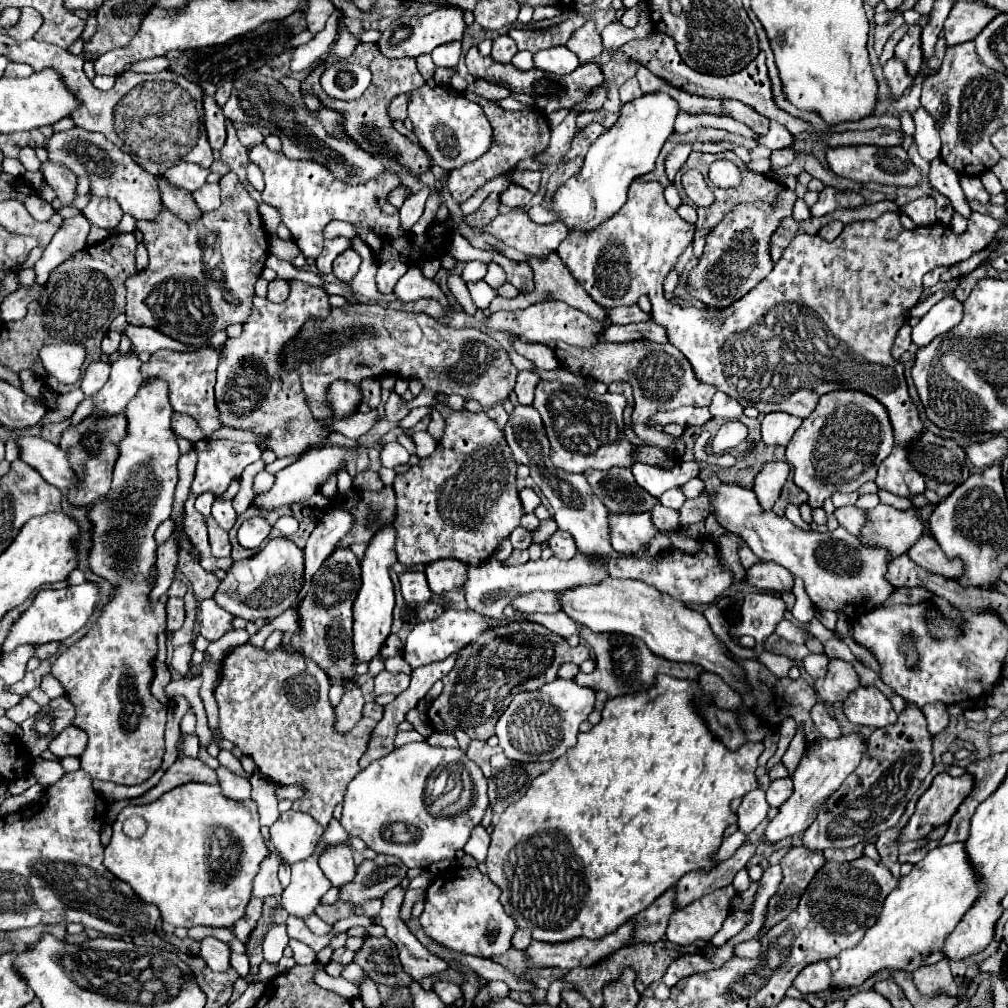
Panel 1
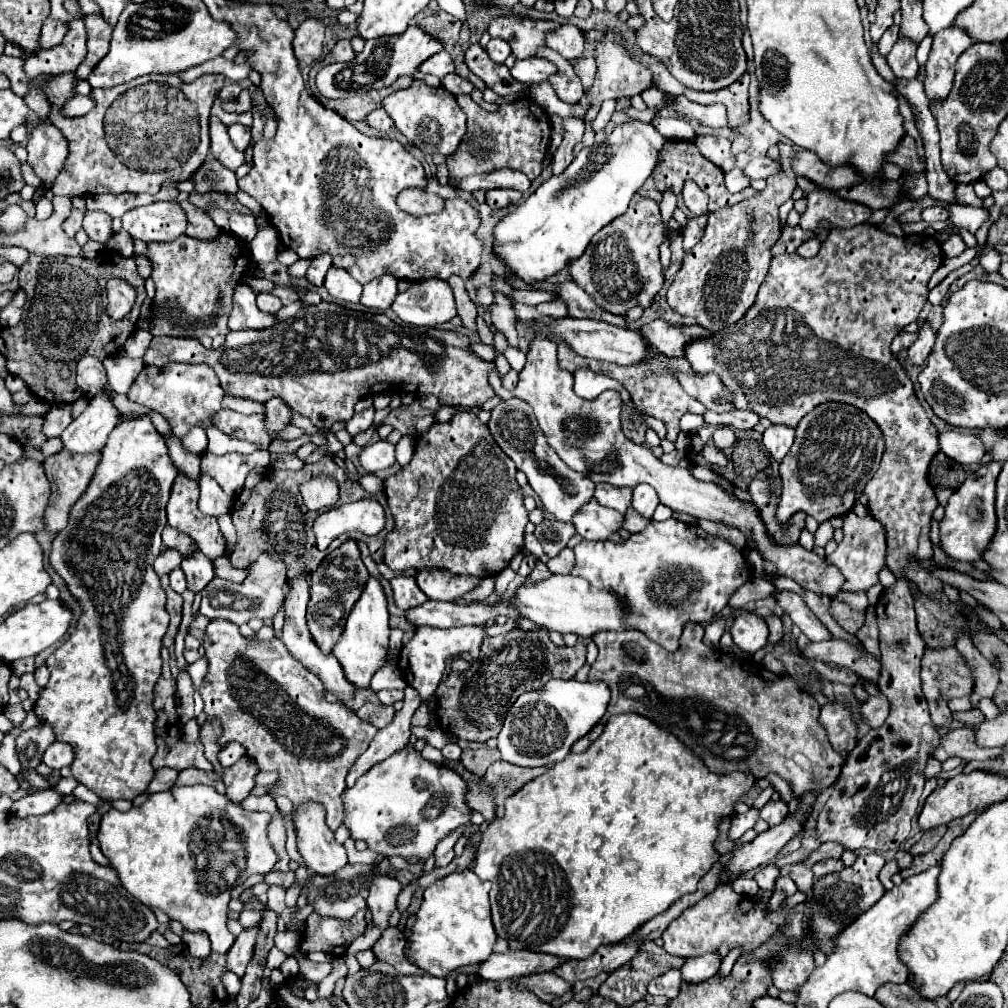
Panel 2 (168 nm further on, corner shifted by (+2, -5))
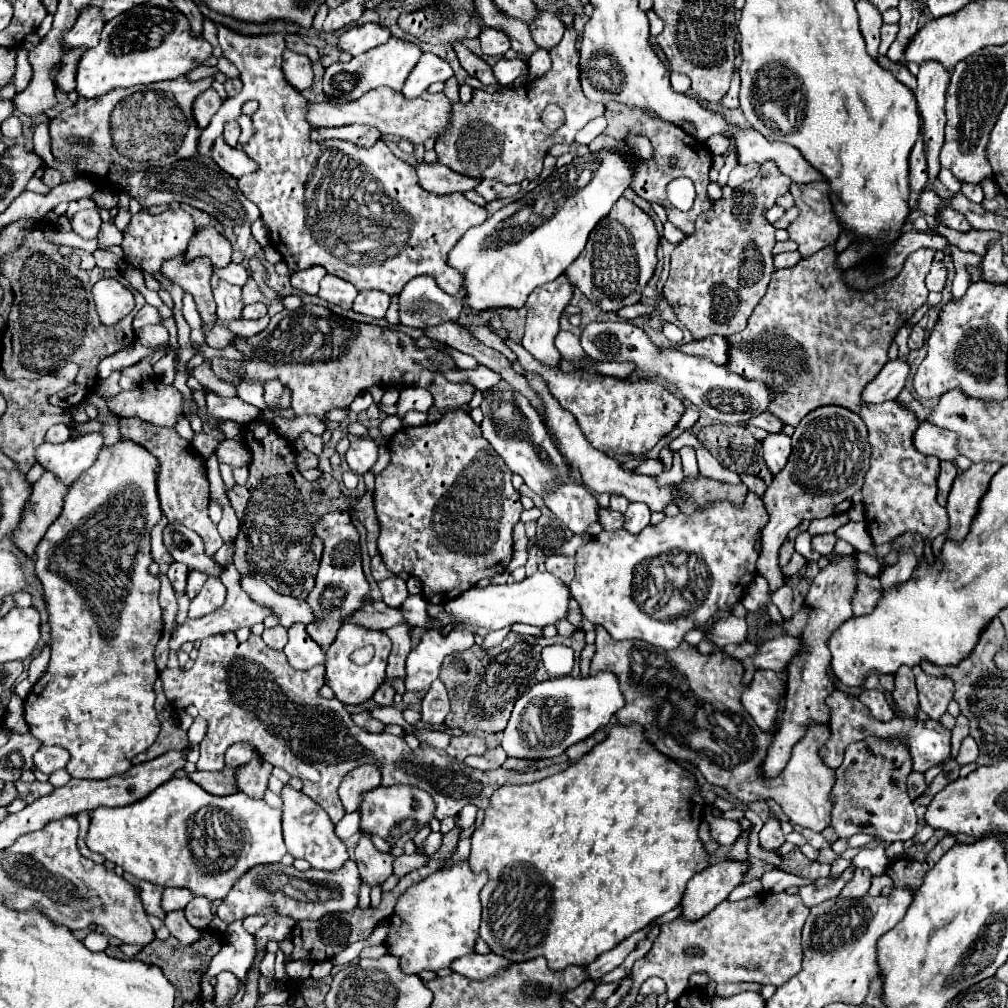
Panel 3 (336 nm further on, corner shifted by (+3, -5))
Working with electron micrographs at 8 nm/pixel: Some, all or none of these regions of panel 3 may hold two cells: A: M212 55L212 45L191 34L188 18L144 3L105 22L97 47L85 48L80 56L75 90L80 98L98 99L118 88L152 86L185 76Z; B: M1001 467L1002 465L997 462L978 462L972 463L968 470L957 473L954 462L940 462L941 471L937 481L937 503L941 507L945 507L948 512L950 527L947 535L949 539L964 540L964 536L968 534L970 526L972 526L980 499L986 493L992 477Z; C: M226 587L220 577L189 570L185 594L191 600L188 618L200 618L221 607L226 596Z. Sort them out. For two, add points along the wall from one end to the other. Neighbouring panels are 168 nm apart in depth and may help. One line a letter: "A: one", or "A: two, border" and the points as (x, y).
A: one
B: two, border (957, 473), (947, 494), (945, 506)
C: two, border (207, 574), (206, 580), (196, 596), (190, 599)

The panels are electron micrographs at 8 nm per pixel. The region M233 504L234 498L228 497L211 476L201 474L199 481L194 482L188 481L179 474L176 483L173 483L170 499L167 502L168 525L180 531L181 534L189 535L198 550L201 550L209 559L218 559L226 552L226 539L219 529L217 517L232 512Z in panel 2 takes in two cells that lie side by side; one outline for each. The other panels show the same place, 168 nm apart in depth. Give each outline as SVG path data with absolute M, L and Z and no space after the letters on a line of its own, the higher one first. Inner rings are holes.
M179 474L167 502L168 525L181 534L189 535L198 550L209 559L218 559L226 552L226 539L219 529L217 518L204 515L198 509L199 496L198 482L188 481Z
M201 474L198 484L200 487L198 509L204 515L217 518L221 514L232 512L234 498L228 497L215 479L207 474Z

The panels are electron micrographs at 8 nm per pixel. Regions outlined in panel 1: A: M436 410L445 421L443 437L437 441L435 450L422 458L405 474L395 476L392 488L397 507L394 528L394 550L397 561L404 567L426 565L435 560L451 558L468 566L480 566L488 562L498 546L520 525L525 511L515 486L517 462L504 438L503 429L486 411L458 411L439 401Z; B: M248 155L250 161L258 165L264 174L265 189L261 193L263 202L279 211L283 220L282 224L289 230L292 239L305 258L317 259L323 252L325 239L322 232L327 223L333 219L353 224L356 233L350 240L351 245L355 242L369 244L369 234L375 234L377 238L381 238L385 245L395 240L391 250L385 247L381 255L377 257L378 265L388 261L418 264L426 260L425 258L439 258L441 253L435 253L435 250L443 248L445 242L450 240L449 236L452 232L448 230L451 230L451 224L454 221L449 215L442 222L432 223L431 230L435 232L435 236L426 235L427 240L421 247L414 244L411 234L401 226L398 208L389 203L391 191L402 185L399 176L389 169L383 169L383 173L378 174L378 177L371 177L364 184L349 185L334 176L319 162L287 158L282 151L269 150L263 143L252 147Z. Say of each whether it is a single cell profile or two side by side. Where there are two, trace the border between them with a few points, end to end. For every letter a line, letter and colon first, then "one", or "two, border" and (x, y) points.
A: one
B: one

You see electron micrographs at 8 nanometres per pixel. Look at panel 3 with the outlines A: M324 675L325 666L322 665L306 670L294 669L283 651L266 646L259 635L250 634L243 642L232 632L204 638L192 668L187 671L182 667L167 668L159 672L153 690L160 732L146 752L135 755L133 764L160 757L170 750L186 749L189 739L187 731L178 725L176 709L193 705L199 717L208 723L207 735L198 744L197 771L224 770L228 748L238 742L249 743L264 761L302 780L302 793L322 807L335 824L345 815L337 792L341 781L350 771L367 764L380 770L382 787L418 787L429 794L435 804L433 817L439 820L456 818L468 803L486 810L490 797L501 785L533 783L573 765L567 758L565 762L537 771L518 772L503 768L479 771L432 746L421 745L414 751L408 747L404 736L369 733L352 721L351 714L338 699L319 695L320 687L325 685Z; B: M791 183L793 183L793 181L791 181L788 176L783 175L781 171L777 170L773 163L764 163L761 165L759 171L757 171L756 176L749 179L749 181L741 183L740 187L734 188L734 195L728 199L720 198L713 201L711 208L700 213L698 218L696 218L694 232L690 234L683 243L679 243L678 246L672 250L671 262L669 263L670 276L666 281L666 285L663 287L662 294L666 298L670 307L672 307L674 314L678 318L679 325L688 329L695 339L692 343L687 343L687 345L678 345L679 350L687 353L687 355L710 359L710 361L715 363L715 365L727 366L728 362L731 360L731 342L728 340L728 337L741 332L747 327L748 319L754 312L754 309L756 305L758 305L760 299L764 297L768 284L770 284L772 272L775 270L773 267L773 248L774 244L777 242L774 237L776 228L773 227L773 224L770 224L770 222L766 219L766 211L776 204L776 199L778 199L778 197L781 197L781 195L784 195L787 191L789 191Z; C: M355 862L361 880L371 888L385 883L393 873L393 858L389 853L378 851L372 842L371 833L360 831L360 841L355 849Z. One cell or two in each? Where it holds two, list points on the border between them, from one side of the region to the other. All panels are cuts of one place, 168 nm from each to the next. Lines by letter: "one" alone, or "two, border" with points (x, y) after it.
A: two, border (159, 677), (163, 691), (162, 694), (176, 708)
B: two, border (727, 338), (719, 334), (711, 334), (705, 338), (695, 340)
C: one

